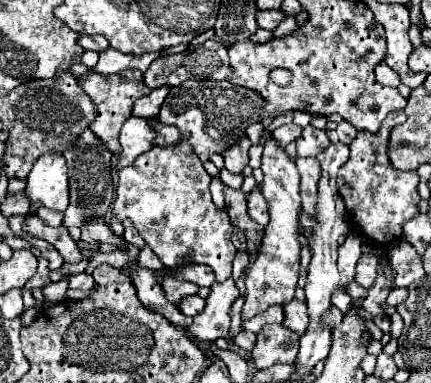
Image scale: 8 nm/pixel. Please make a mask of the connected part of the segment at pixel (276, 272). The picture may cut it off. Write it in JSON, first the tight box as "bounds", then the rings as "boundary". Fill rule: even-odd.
{"bounds":[242,136,300,320],"boundary":[[[270,136],[264,142],[262,152],[262,172],[264,184],[262,194],[270,204],[270,224],[264,230],[264,242],[254,264],[246,272],[246,304],[242,308],[242,318],[248,320],[264,312],[272,304],[288,304],[294,298],[298,268],[300,268],[300,242],[298,242],[298,216],[300,216],[300,176],[294,160],[286,150]]]}

